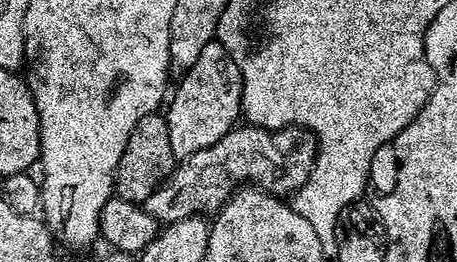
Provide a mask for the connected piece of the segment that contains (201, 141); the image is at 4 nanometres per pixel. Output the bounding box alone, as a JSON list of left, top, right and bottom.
[165,41,245,160]

